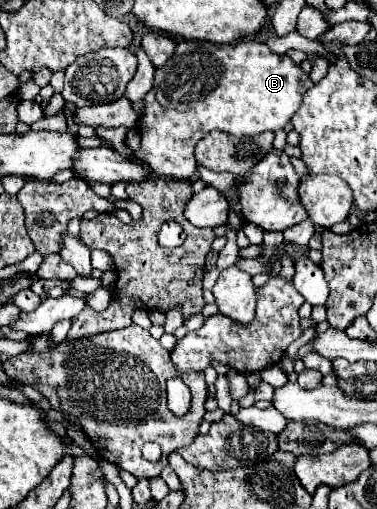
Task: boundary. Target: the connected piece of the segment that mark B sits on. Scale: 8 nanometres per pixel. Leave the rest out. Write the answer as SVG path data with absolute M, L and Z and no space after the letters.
M180 41L172 59L156 69L152 91L144 97L146 109L138 121L142 137L140 149L134 153L150 165L152 173L174 179L190 179L196 173L194 147L206 133L218 129L236 137L256 135L262 131L278 131L292 119L302 103L302 95L312 87L312 79L288 55L272 53L264 43L240 41L234 45L214 45L206 41Z

